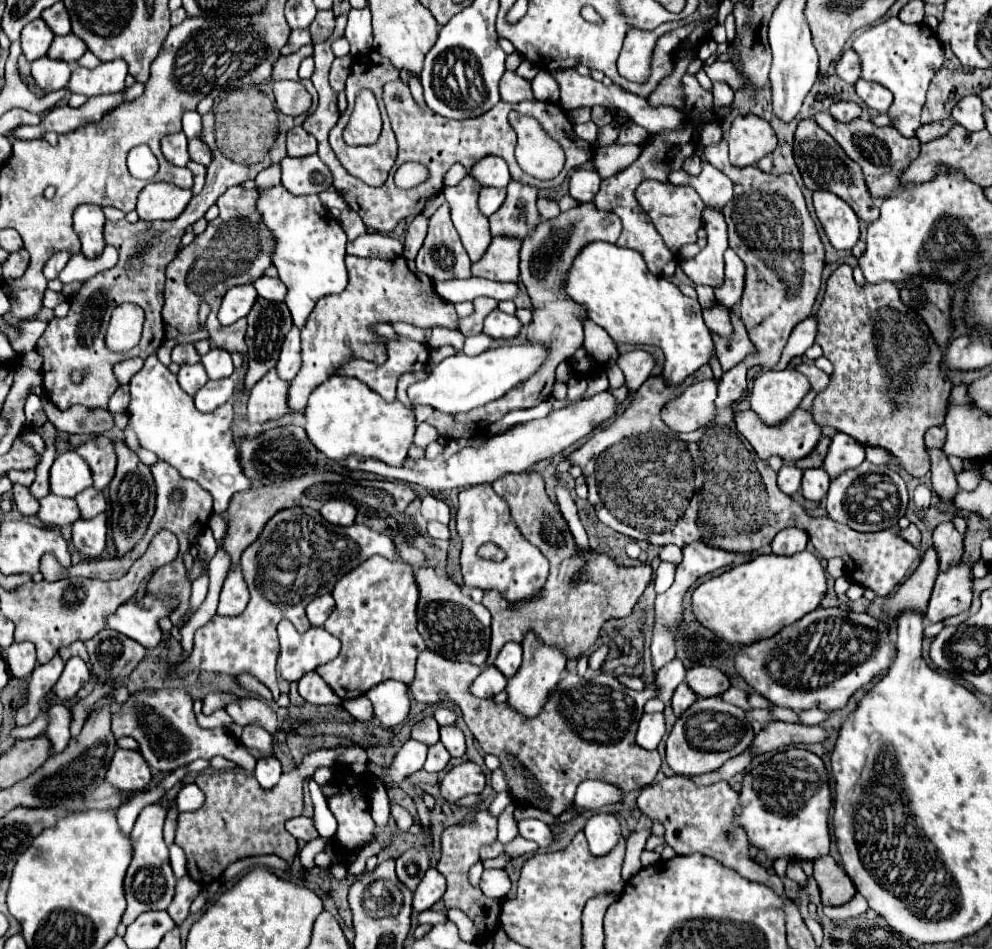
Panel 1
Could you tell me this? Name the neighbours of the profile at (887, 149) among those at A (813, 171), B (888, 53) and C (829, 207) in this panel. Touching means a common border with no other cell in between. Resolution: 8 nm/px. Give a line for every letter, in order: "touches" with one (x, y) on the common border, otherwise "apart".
A: touches (848, 157)
B: touches (901, 133)
C: apart

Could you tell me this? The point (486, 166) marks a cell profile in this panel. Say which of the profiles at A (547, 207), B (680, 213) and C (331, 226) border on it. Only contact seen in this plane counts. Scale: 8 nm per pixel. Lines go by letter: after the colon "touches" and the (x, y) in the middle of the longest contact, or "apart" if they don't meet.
A: apart
B: apart
C: apart

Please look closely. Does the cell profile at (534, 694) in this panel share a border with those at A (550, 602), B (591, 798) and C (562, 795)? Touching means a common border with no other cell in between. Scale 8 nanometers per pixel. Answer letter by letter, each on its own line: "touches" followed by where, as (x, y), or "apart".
A: touches (544, 642)
B: apart
C: touches (542, 706)

